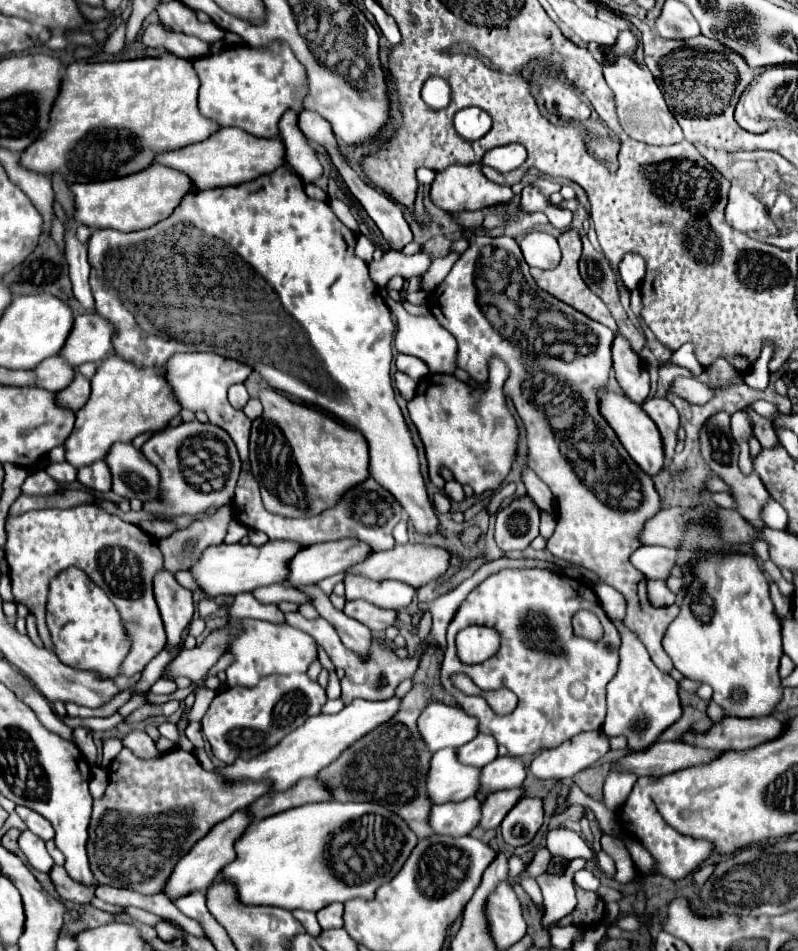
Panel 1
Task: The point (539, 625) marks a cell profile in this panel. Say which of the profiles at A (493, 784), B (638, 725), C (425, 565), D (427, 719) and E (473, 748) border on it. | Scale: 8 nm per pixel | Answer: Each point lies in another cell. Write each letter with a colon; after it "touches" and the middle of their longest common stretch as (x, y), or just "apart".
A: touches (516, 756)
B: touches (616, 671)
C: apart
D: touches (471, 715)
E: touches (491, 735)

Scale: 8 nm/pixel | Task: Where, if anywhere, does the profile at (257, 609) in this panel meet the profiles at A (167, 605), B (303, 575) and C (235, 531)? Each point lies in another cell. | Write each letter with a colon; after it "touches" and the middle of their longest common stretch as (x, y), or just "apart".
A: apart
B: apart
C: apart

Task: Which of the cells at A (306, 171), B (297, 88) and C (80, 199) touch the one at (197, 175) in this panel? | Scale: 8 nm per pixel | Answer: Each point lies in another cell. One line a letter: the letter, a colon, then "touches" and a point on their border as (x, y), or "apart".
A: touches (284, 149)
B: touches (249, 133)
C: touches (179, 171)

